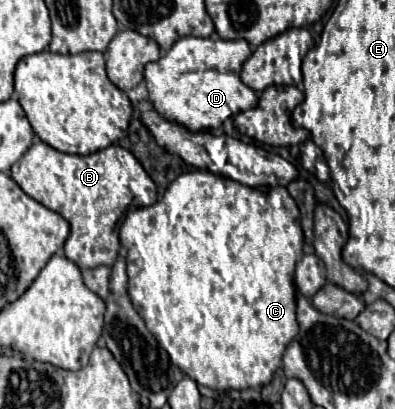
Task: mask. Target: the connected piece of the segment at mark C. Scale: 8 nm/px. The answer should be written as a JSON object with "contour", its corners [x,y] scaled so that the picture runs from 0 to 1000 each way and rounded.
{"contour":[[[491,416],[451,430],[415,469],[410,489],[370,504],[344,509],[319,523],[319,538],[304,557],[304,597],[319,606],[319,650],[324,650],[324,719],[344,753],[344,763],[370,782],[370,802],[390,817],[400,841],[430,866],[430,880],[486,929],[506,944],[527,944],[542,954],[618,954],[618,949],[663,949],[673,944],[699,900],[714,885],[714,866],[729,836],[754,817],[749,787],[749,704],[744,704],[744,650],[765,631],[770,572],[759,553],[759,513],[744,484],[729,474],[719,455],[699,455],[684,465],[633,460],[582,435],[547,430],[522,416]]]}

